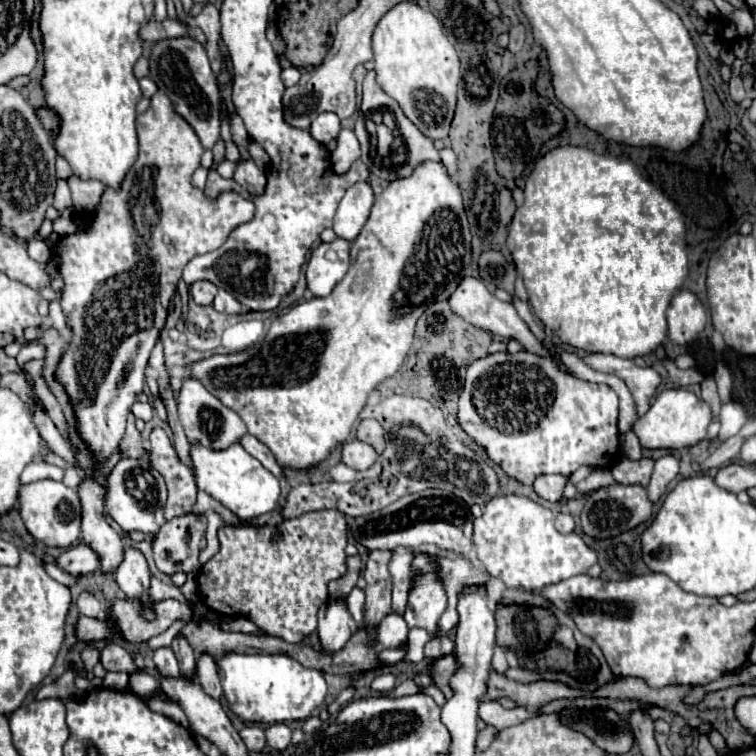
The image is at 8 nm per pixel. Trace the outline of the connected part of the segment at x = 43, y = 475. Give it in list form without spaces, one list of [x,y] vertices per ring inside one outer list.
[[[31,461],[23,475],[21,475],[21,483],[35,483],[35,481],[41,481],[41,479],[53,479],[53,481],[61,481],[63,479],[63,469],[55,467],[55,465],[49,465],[45,461]]]

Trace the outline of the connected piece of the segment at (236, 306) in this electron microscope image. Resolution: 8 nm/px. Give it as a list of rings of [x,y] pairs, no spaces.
[[[219,289],[217,297],[213,301],[213,307],[217,311],[223,311],[223,313],[241,313],[243,311],[243,305],[231,293],[227,293],[225,289]]]

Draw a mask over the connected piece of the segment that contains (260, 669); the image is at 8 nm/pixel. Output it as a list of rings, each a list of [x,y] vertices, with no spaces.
[[[229,653],[219,659],[219,677],[231,711],[245,723],[283,723],[307,719],[327,693],[325,679],[315,669],[305,669],[289,655],[239,655]]]

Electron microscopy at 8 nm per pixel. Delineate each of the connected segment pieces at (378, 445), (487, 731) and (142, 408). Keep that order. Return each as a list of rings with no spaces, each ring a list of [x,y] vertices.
[[[363,419],[357,427],[357,439],[369,443],[377,453],[385,449],[385,433],[383,427],[375,419]]]
[[[487,725],[483,731],[479,731],[477,749],[479,749],[479,751],[485,751],[485,749],[491,745],[491,741],[495,739],[495,735],[497,735],[497,729],[495,729],[495,727],[491,727],[491,725]]]
[[[135,403],[133,407],[131,407],[131,411],[133,411],[133,415],[137,417],[137,419],[143,419],[143,421],[149,421],[151,417],[153,417],[153,407],[149,405],[149,403]]]

